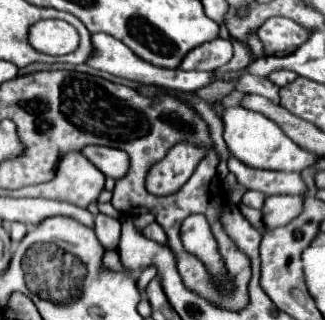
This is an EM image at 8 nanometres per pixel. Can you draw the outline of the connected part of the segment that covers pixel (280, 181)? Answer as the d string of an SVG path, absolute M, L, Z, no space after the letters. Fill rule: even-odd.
M236 157L228 159L228 169L246 189L262 191L264 195L302 195L306 191L306 185L298 173L254 169L244 165Z

